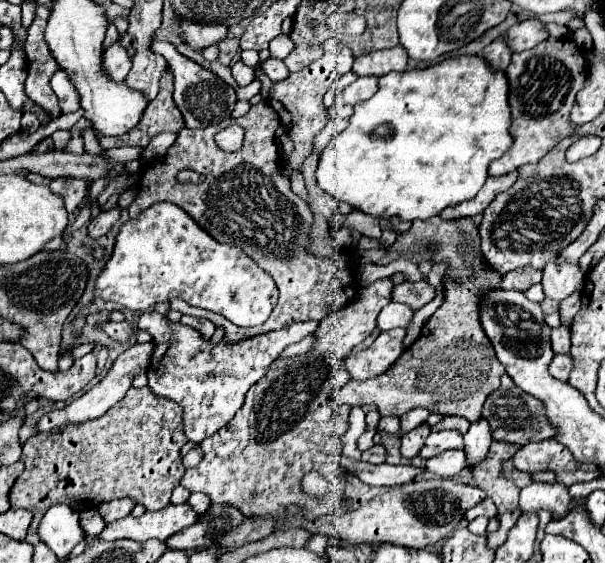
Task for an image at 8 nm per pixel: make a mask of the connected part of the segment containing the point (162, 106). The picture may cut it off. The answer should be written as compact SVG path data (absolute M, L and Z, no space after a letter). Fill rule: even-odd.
M164 71L164 77L160 81L160 93L154 99L154 103L148 105L142 121L122 137L102 137L100 145L104 149L124 147L124 145L146 147L154 135L162 131L178 133L180 129L184 129L184 123L182 123L182 113L178 111L172 99L172 73Z

